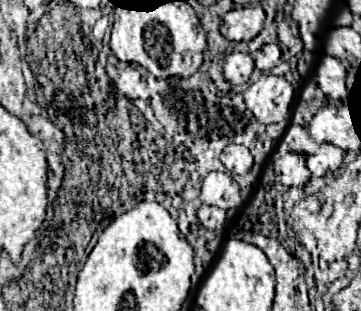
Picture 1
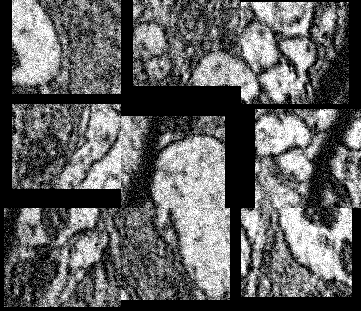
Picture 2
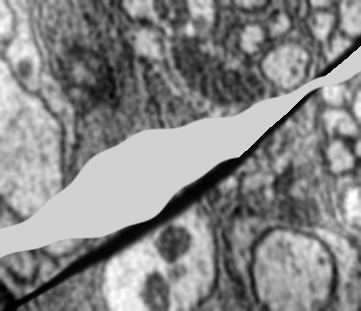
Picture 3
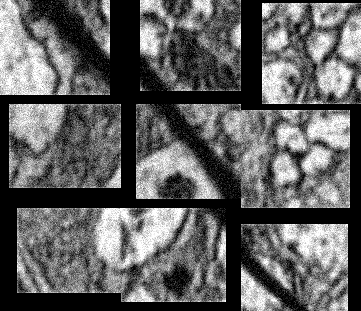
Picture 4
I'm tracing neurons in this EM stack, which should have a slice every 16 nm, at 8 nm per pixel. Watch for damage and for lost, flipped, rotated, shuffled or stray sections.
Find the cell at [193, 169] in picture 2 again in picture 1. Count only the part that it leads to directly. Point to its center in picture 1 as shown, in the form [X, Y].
[234, 284]

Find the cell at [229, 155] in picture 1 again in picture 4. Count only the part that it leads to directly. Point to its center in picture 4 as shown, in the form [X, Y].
[239, 126]

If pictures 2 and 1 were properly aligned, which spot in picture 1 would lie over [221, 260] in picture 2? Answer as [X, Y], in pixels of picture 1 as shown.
[6, 211]

